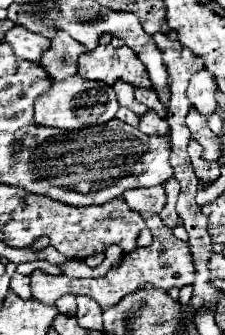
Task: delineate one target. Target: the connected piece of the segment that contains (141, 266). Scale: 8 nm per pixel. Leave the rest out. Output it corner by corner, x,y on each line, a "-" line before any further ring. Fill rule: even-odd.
152,215
146,219
146,225
152,225
152,235
154,241
150,247
144,249
136,249
134,253
126,255
126,261
120,263
120,267
110,269
106,273
106,277
100,279
74,279
68,275
46,275
42,271
34,271
32,273
32,297
42,301
44,305
54,305
56,299
60,299
64,293
70,295
88,295
92,297
102,309
110,309
114,305
118,305
118,301
122,297
126,297
128,293
136,293
138,289
148,289
148,287
162,287
162,289
170,289
174,285
184,287
184,285
192,285
196,271
192,265
192,255
190,255
190,245
184,241
178,241
172,231
162,223
162,219
158,215

